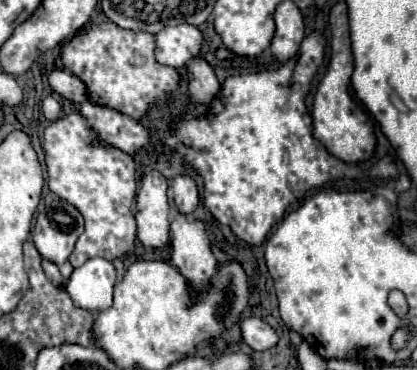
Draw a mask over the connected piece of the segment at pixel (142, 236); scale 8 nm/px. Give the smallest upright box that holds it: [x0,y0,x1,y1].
[136,171,170,247]

